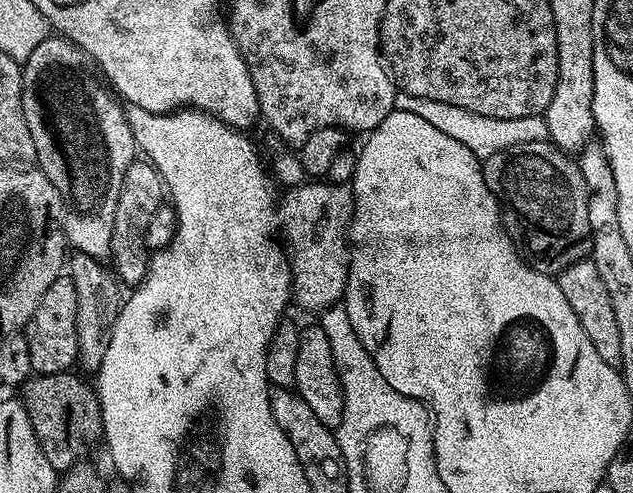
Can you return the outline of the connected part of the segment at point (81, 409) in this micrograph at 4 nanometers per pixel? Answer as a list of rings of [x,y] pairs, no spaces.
[[[73,370],[52,373],[51,375],[35,374],[26,380],[20,388],[20,398],[32,421],[38,443],[44,457],[53,465],[55,472],[65,473],[70,467],[87,458],[90,446],[103,438],[102,406],[98,404],[95,388],[90,387],[74,375]]]

